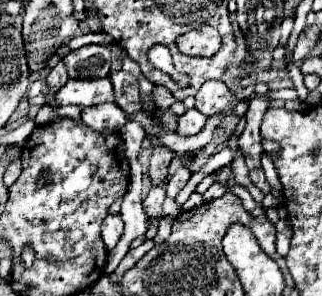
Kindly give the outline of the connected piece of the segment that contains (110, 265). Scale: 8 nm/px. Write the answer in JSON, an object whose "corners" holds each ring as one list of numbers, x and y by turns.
{"corners":[[140,163,136,167,132,167,132,181,130,181,128,193,122,199,120,215,122,215,122,221,124,221,124,233,122,233,118,245,112,251,108,251,108,261,106,261,106,267,104,267,106,273,116,271,118,263,128,253,130,243,136,237,144,235,146,229,148,229,148,217,146,217,144,207,142,207,142,167,140,167]]}

